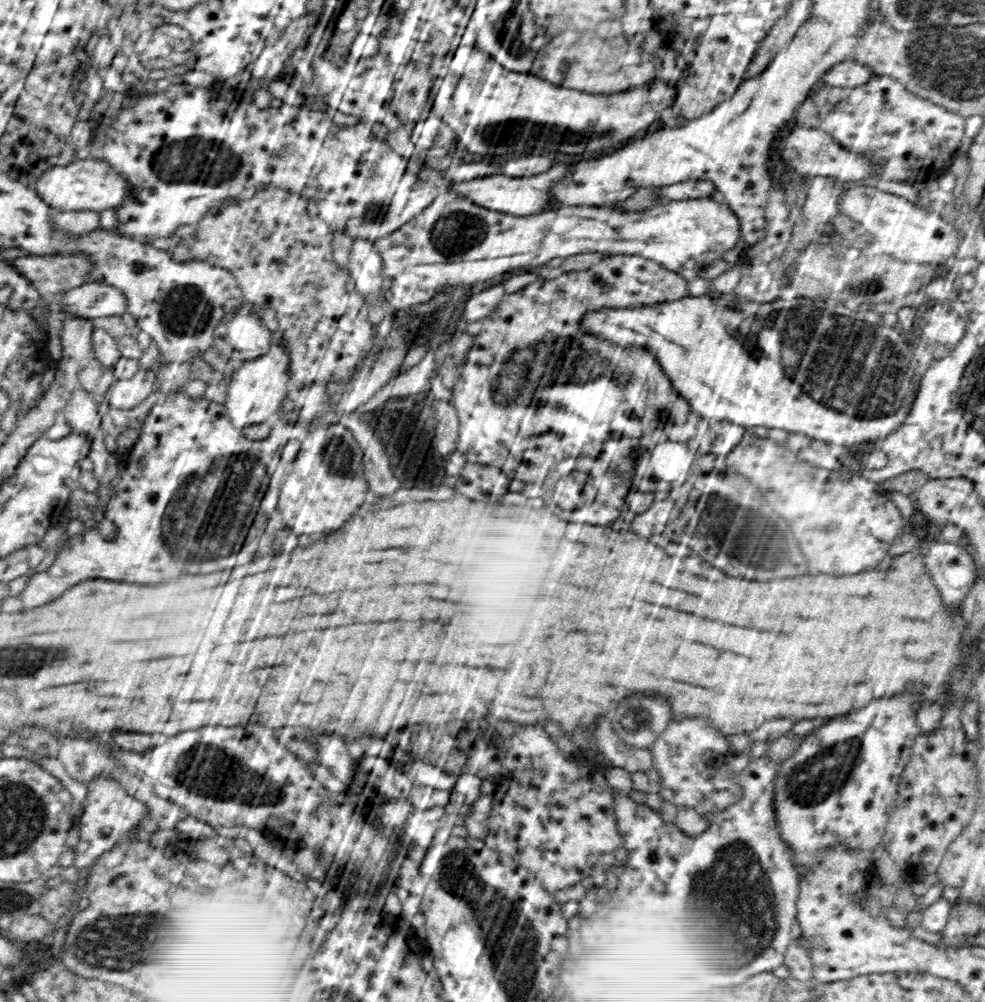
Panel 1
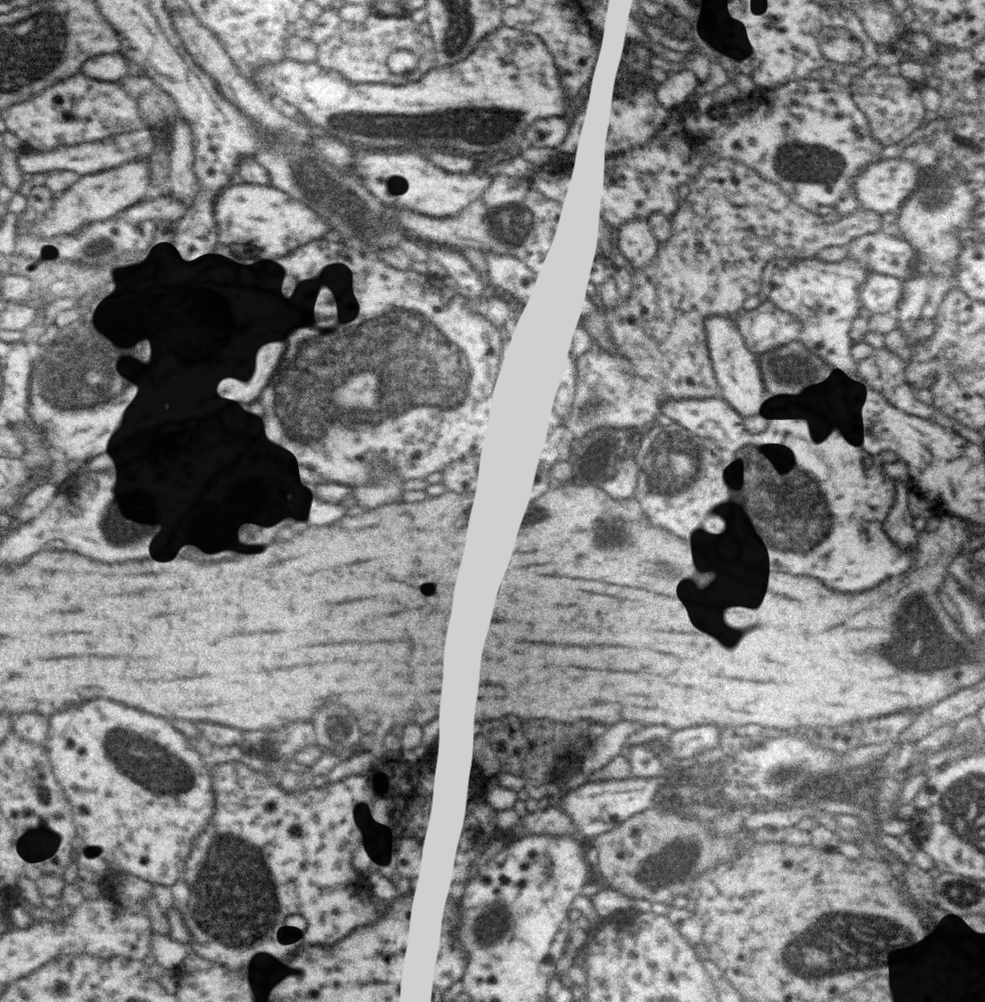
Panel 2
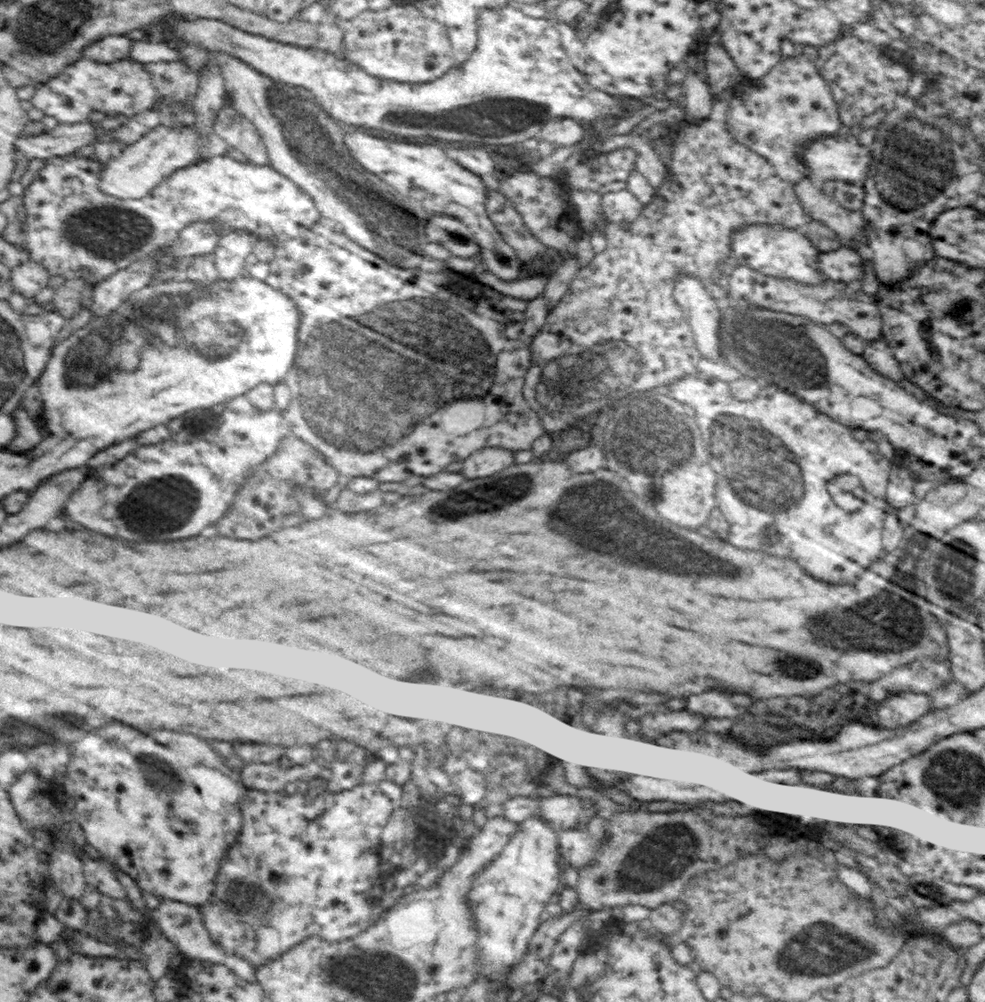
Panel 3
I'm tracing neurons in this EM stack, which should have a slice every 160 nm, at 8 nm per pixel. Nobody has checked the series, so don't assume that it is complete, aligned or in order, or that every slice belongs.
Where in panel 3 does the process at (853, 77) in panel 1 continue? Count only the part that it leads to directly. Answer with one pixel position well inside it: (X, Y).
(115, 48)

